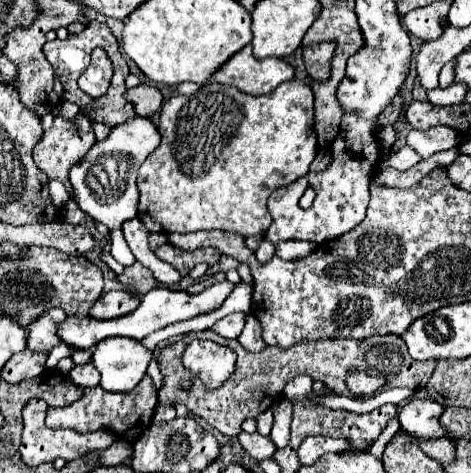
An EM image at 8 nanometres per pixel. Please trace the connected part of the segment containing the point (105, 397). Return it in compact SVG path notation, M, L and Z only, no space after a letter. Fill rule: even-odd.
M146 374L138 386L130 392L124 394L114 394L114 392L106 392L100 386L94 388L86 388L82 392L82 398L62 406L62 408L48 408L48 416L46 416L46 424L50 428L72 428L72 430L100 430L106 428L110 432L114 432L118 438L126 440L126 442L134 442L138 440L138 436L142 436L142 432L152 424L154 418L154 410L156 410L156 394L154 394L154 384L152 378Z

